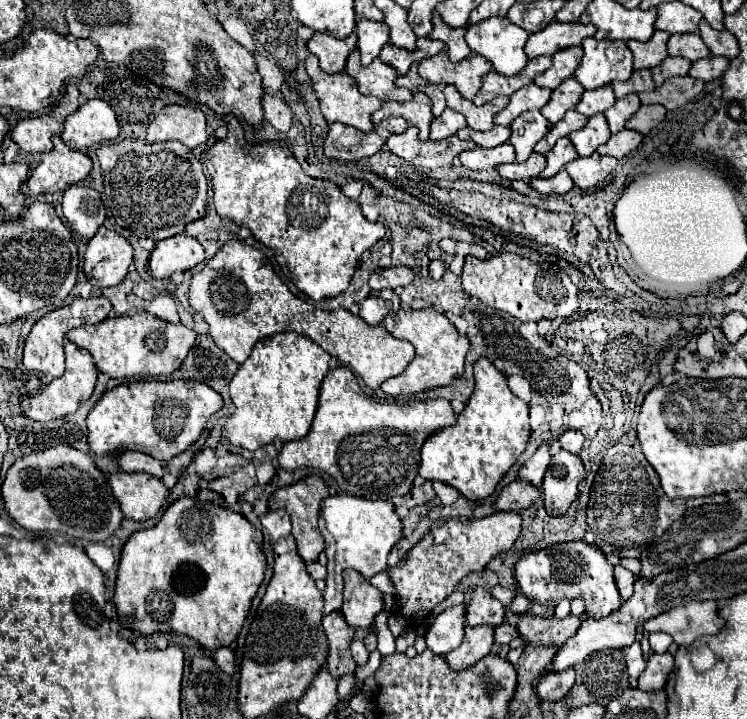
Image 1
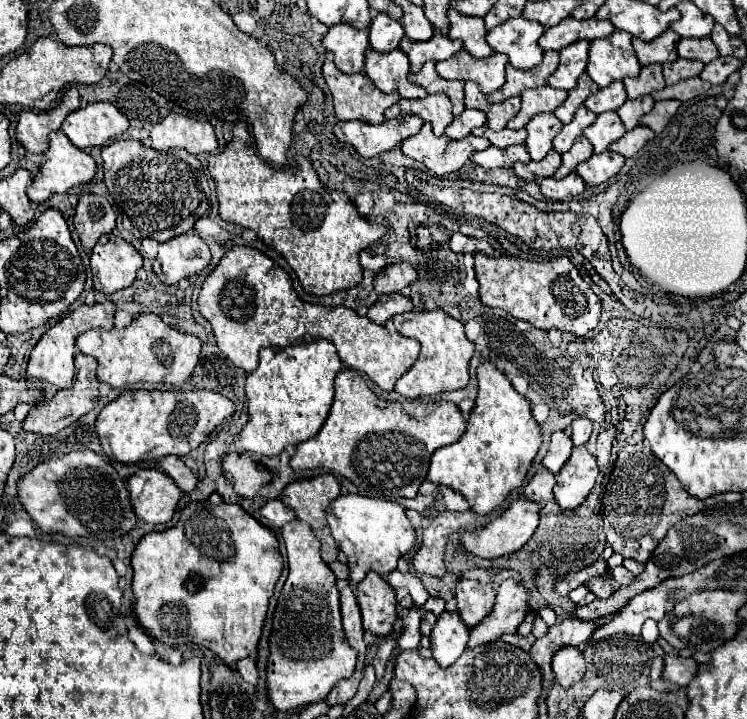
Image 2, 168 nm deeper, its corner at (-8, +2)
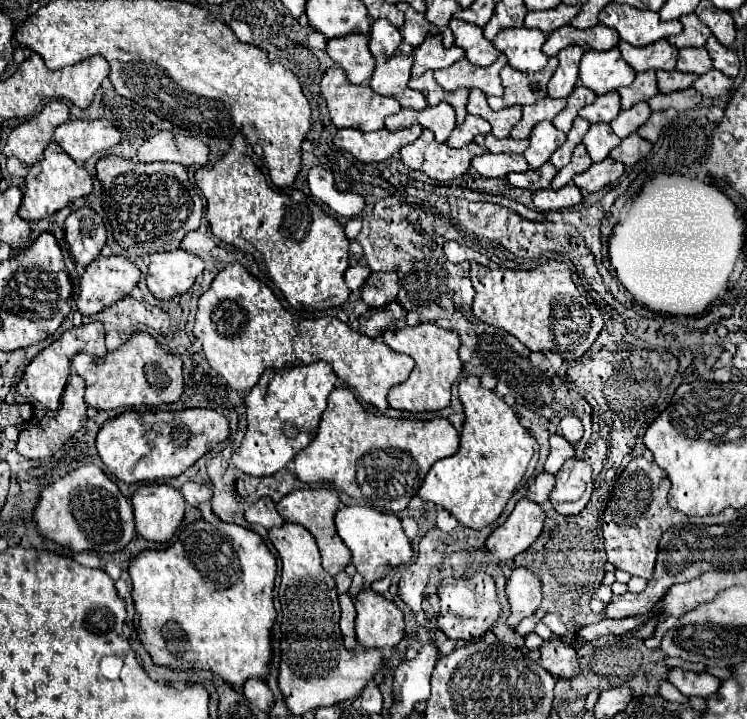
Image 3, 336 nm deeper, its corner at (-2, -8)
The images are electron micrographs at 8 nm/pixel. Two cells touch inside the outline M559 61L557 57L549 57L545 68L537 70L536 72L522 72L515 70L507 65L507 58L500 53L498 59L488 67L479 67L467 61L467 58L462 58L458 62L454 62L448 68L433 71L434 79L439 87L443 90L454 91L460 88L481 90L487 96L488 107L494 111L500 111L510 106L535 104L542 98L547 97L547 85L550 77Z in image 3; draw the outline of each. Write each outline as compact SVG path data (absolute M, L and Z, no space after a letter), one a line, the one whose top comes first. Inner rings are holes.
M500 53L498 59L488 67L479 67L462 58L448 68L433 71L434 79L443 90L454 91L460 88L481 90L487 97L502 97L500 72L507 66L507 58Z
M549 57L545 68L536 72L522 72L510 65L502 68L499 76L504 94L502 97L487 97L488 107L500 111L510 106L535 104L547 97L547 85L559 61L557 57Z

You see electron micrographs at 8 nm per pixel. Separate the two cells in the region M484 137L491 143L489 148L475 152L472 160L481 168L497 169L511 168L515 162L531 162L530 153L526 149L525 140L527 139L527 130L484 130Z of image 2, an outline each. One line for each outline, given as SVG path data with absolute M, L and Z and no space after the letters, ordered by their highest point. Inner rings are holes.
M508 127L504 130L491 130L491 128L486 128L484 130L484 137L488 138L491 145L496 146L496 148L508 148L508 146L522 145L525 144L527 139L527 130L521 128L520 130L509 130Z
M525 144L508 146L508 148L496 148L490 145L486 150L475 152L473 162L485 169L511 168L515 162L531 162L530 153Z

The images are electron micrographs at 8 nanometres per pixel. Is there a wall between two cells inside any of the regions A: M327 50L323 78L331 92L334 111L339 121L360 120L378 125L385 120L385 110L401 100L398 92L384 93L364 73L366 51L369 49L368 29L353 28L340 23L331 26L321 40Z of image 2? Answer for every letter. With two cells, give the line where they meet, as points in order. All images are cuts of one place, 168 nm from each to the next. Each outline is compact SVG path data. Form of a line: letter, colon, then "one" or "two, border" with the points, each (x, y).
A: two, border (327, 51), (334, 56), (333, 62), (335, 65), (345, 73), (363, 72)

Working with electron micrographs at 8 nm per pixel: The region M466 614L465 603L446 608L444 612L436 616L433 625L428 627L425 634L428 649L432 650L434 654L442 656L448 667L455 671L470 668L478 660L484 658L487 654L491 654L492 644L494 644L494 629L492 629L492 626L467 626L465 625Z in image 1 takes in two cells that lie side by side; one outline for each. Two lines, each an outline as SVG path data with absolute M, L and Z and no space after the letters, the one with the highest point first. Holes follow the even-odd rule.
M465 603L446 608L438 614L425 634L428 649L444 657L458 648L465 636L466 614Z
M465 625L465 636L458 648L448 652L443 658L448 667L452 670L470 668L491 654L492 644L494 644L494 629L492 626L467 626Z

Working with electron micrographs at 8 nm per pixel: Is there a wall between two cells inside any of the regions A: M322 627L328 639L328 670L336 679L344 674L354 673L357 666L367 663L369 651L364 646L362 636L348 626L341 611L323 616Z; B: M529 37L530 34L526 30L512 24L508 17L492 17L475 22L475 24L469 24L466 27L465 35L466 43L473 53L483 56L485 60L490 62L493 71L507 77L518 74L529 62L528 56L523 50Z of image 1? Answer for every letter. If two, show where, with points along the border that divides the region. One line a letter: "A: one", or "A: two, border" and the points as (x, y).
A: two, border (357, 635), (350, 643), (351, 656), (357, 665)
B: one

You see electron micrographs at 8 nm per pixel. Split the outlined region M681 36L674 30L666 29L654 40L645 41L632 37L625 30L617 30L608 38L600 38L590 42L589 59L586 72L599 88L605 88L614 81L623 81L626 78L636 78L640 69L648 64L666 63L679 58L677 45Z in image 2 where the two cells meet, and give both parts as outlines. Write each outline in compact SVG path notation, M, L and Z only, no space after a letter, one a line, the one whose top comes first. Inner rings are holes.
M617 30L608 38L590 42L586 72L599 88L639 76L641 64L632 47L633 37Z
M666 29L661 32L660 36L650 41L633 37L632 47L634 47L634 52L641 67L655 63L663 64L679 58L677 45L680 39L681 36L674 30Z

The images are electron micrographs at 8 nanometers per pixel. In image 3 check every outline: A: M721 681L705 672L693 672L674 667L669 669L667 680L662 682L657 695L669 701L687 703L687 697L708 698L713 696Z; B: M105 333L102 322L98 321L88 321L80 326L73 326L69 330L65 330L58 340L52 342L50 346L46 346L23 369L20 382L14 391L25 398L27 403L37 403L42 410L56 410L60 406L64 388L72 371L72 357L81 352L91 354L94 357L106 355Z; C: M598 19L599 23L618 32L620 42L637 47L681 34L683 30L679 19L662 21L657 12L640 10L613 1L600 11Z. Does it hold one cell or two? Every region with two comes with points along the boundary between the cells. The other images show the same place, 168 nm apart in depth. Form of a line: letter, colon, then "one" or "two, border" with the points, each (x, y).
A: two, border (666, 681), (669, 681), (681, 693), (687, 696)
B: one
C: one

